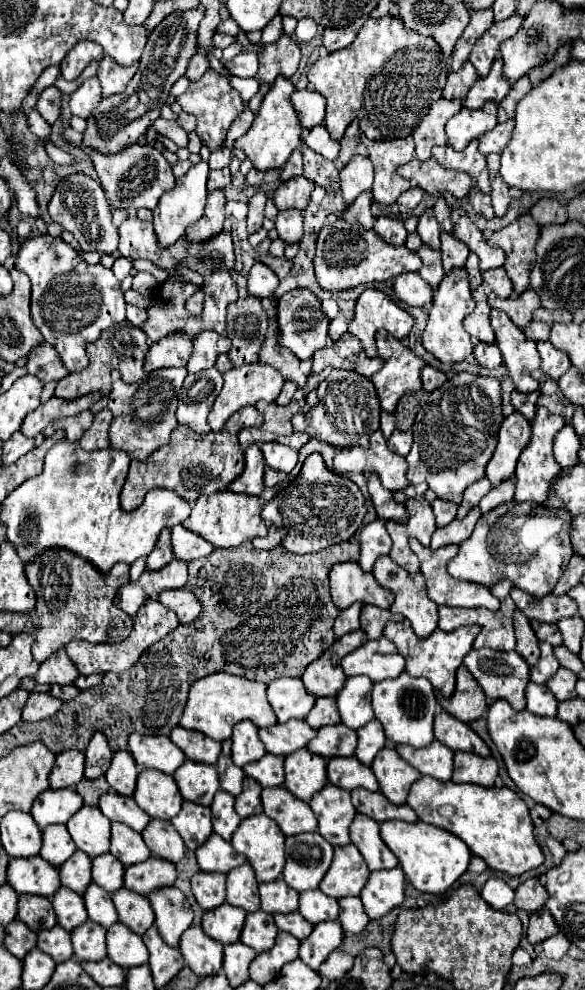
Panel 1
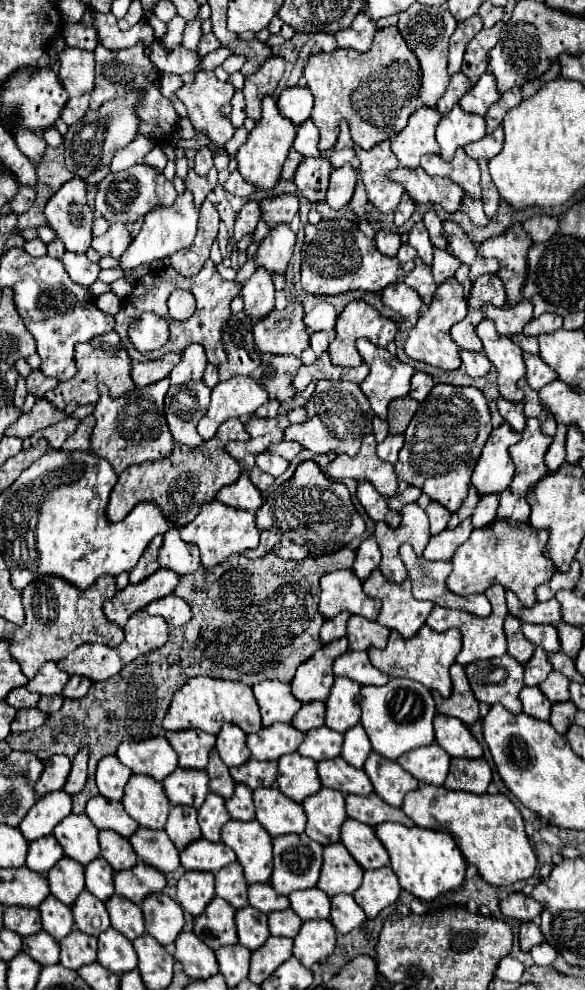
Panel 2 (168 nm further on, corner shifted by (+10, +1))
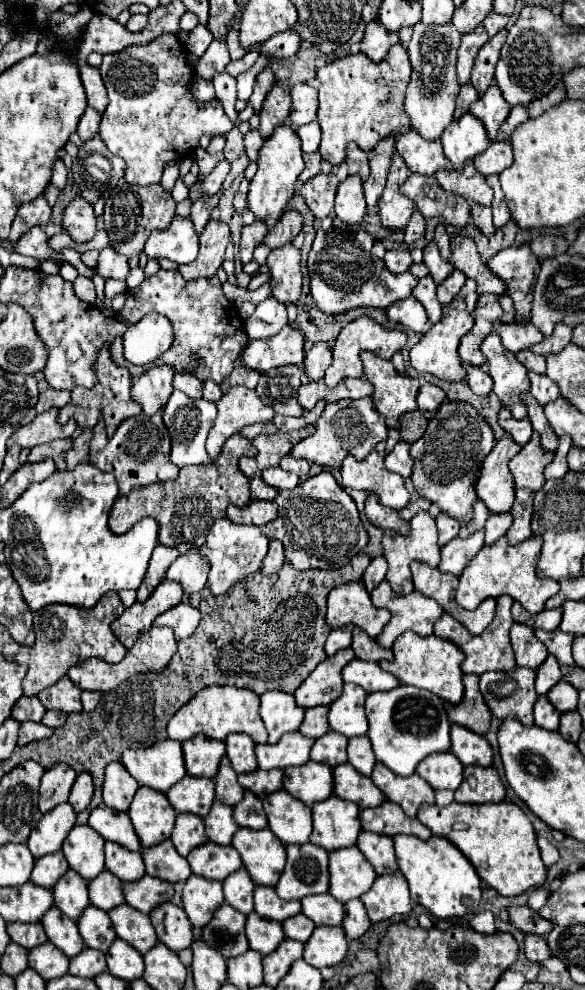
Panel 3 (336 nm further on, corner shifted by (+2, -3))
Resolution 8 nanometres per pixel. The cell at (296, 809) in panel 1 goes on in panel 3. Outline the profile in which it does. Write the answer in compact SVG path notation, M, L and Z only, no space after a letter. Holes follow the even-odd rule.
M285 790L267 794L263 808L269 820L269 830L283 844L305 844L311 836L311 808L293 798Z

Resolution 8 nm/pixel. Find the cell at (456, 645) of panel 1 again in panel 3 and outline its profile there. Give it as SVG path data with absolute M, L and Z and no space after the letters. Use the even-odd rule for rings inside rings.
M405 632L403 636L399 636L393 644L393 662L381 660L379 666L391 674L397 676L399 682L403 684L411 684L417 688L425 688L431 690L433 694L437 694L439 698L451 702L451 704L459 704L459 700L463 698L463 672L461 672L461 662L463 662L463 652L447 640L437 638L435 634L421 638L415 632Z

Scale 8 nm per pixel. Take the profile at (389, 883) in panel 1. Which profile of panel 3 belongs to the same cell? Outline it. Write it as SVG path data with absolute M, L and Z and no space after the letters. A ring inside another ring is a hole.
M401 872L377 876L371 890L361 896L361 902L365 904L371 922L381 922L395 914L411 912L409 888Z

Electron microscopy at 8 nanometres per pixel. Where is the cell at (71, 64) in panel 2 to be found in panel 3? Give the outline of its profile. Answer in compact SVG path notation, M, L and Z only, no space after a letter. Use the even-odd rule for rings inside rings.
M81 64L81 66L79 66L79 76L81 76L81 82L83 82L83 86L85 86L89 106L93 106L95 110L103 112L105 106L107 106L107 90L105 90L105 86L103 86L99 68L89 66L89 64Z

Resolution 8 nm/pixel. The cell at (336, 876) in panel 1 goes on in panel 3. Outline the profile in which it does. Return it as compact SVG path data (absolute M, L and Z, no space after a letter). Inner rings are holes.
M357 846L329 852L329 894L339 902L361 898L377 878Z

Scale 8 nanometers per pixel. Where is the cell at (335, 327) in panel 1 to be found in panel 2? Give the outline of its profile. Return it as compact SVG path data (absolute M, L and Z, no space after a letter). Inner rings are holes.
M331 330L331 332L315 332L315 334L311 334L309 342L311 342L311 348L313 348L313 352L315 352L317 358L319 358L323 352L327 352L327 348L329 348L333 336L335 336L335 330Z

